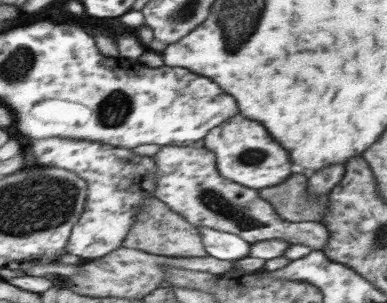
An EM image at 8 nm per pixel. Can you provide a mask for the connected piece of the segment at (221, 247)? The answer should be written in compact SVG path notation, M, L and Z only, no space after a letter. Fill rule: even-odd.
M198 227L198 232L204 251L210 257L234 262L248 255L251 243L244 241L238 235L208 229L208 227Z

